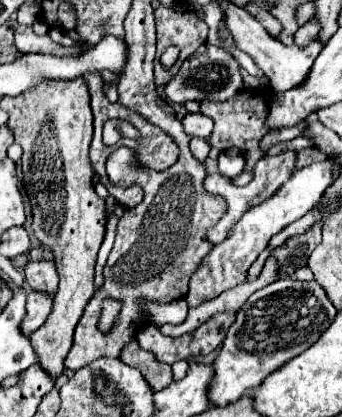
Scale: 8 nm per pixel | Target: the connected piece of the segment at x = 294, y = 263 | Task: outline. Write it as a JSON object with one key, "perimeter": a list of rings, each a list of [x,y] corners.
{"perimeter":[[[323,221],[315,223],[305,235],[291,237],[285,245],[281,245],[279,249],[273,251],[273,255],[277,257],[277,261],[281,265],[281,277],[283,279],[293,277],[295,269],[307,265],[311,251],[321,243],[321,225],[323,225]]]}

